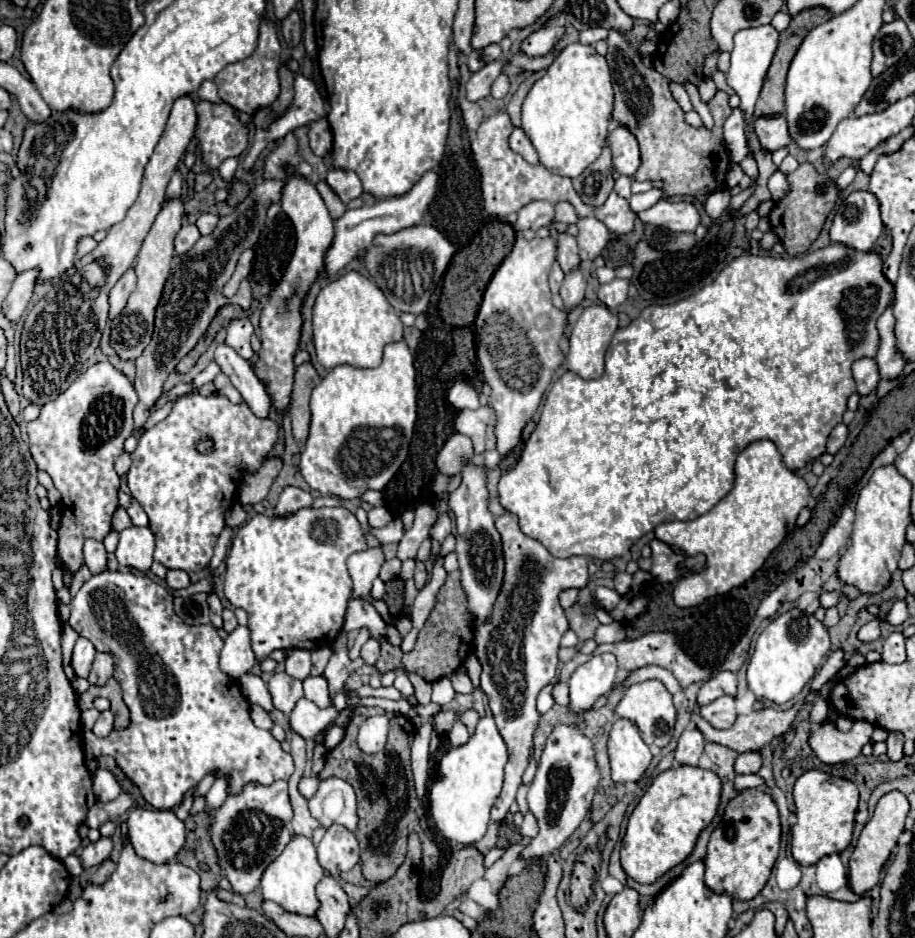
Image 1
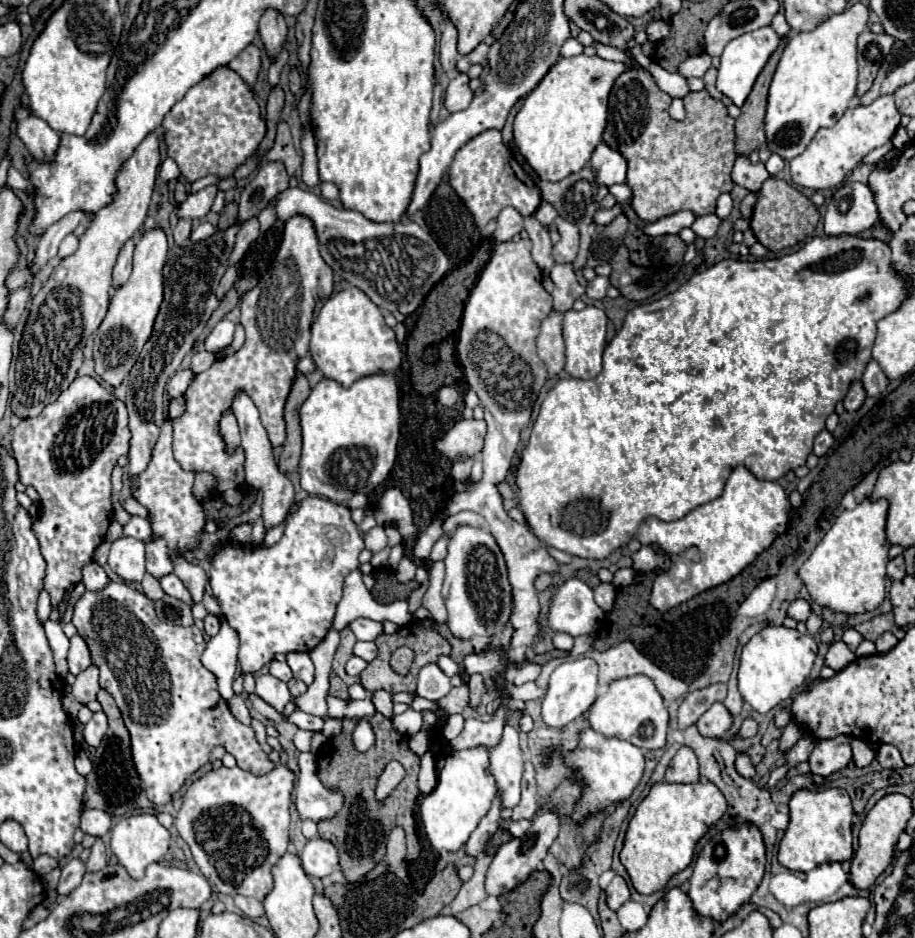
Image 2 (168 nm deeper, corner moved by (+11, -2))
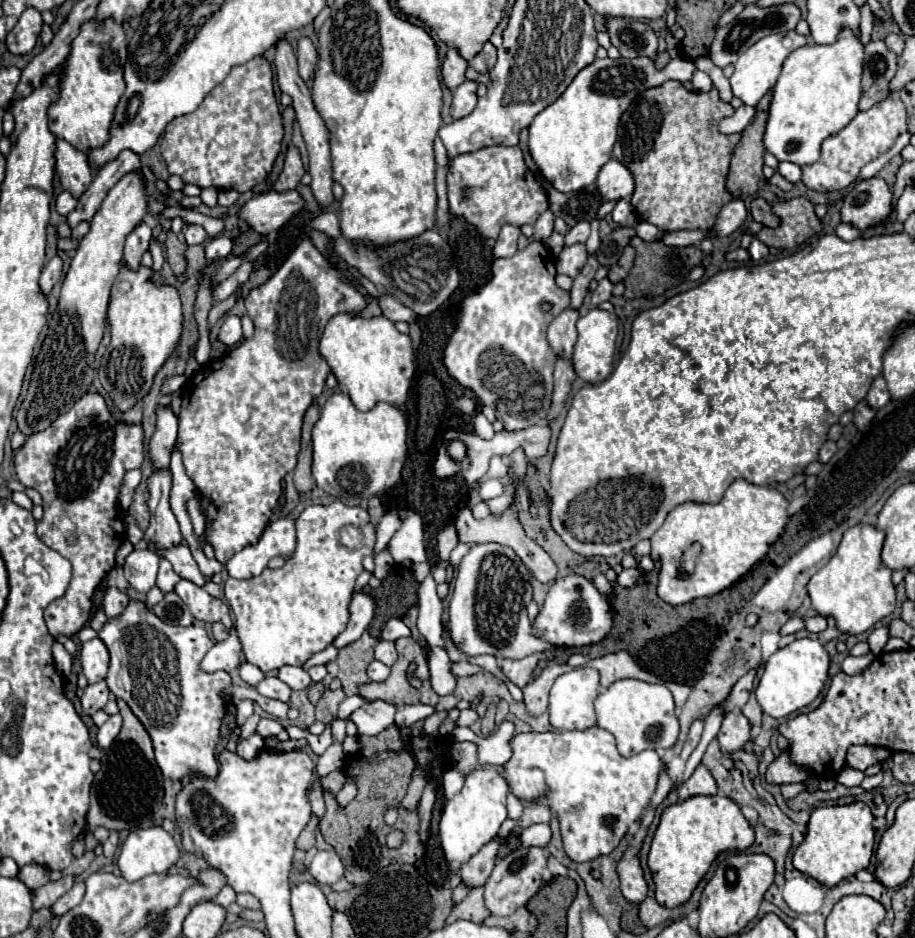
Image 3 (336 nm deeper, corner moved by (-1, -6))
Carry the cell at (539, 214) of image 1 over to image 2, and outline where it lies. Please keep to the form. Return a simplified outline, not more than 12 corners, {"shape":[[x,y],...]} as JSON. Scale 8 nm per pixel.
{"shape":[[505,207],[493,241],[511,241],[523,231],[523,215]]}

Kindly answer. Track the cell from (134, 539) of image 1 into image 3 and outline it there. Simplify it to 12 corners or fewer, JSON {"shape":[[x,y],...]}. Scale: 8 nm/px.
{"shape":[[135,549],[123,565],[125,579],[139,593],[155,585],[159,557]]}

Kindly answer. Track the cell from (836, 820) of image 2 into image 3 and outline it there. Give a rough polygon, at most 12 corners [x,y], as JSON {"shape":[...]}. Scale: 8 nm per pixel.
{"shape":[[861,801],[813,809],[793,867],[827,887],[867,869]]}

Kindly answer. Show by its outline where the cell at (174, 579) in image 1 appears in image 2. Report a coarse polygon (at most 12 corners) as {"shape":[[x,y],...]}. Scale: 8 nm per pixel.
{"shape":[[177,575],[159,579],[167,595],[195,605],[191,593]]}

